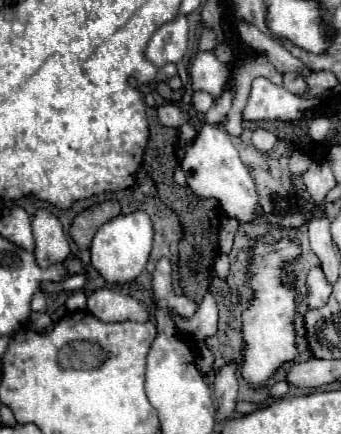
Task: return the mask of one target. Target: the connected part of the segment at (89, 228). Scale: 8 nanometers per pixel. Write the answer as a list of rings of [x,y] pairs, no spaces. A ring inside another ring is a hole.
[[[111,200],[111,202],[103,202],[99,206],[91,206],[85,212],[81,212],[79,216],[75,216],[73,224],[71,224],[71,238],[73,242],[79,246],[79,250],[87,250],[95,232],[111,218],[121,214],[121,206],[119,202]]]

